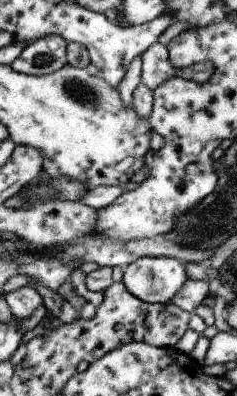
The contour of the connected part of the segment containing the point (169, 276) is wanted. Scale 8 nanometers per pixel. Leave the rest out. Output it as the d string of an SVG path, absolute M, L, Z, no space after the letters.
M143 257L123 269L127 290L149 304L172 302L190 276L187 265L173 257Z

